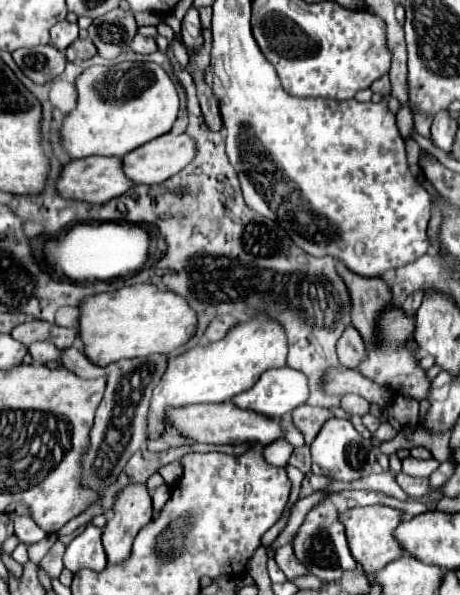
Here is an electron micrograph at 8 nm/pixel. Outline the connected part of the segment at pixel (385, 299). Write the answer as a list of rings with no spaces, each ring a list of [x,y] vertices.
[[[336,262],[338,274],[344,278],[352,298],[352,324],[364,338],[364,342],[376,342],[376,318],[380,310],[388,308],[392,302],[390,286],[382,278],[364,278],[350,272],[342,262]]]

